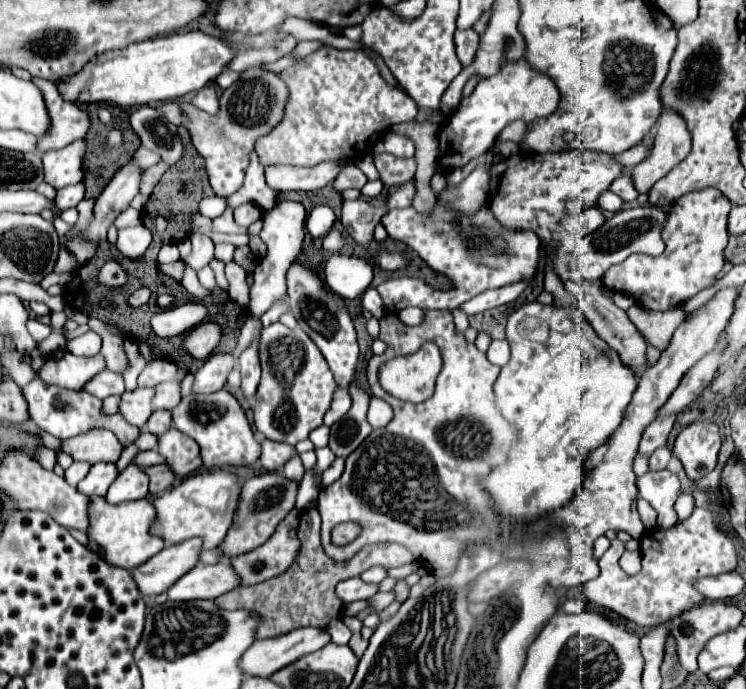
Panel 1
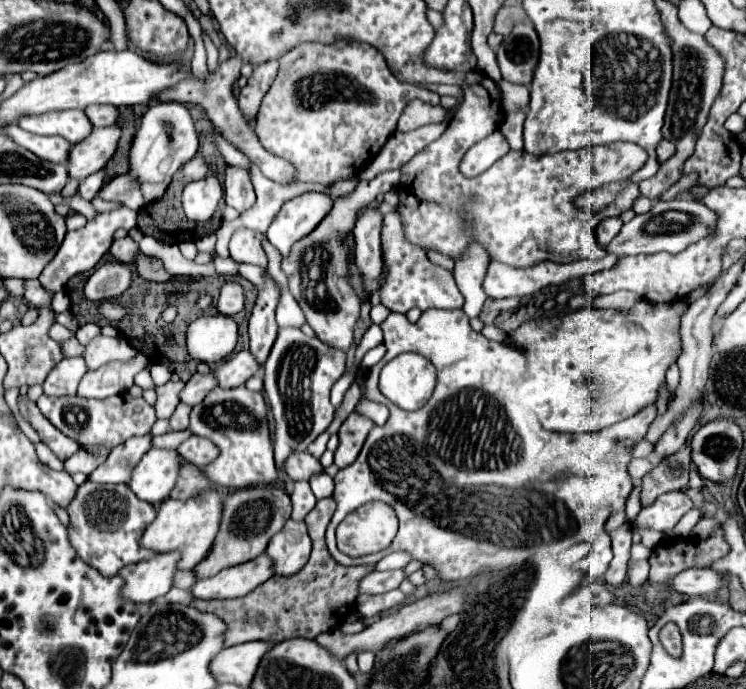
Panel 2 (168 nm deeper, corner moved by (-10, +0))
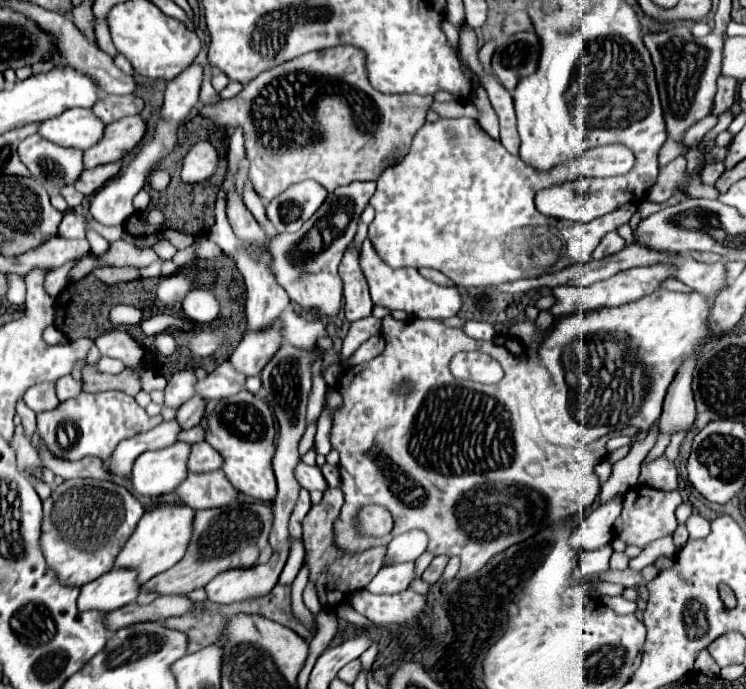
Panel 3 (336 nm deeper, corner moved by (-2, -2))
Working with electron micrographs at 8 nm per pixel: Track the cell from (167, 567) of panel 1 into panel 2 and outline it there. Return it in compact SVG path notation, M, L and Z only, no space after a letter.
M156 553L154 557L126 565L118 575L126 579L124 597L134 603L152 603L154 599L166 595L174 587L174 575L178 571L180 553Z

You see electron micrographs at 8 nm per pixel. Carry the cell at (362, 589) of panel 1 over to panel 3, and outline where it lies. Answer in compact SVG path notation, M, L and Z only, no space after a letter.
M396 563L392 567L384 567L378 575L366 585L370 593L398 593L410 587L414 581L414 563Z

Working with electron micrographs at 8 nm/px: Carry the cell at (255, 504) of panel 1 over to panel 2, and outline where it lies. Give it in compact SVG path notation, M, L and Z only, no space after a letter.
M276 485L248 487L248 489L238 489L230 493L224 501L224 519L216 535L216 541L208 557L196 565L194 569L196 575L210 577L226 567L234 567L256 559L266 551L270 537L278 533L284 527L284 523L290 519L290 513L292 513L292 501L282 487L276 487Z

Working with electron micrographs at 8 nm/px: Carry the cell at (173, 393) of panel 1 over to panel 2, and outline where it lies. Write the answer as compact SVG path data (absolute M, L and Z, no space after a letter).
M196 373L196 375L192 375L192 379L184 385L184 389L182 389L182 393L180 393L180 401L182 403L186 403L186 405L198 405L204 397L206 397L206 393L208 391L212 391L216 387L216 379L214 379L214 375L210 373L210 375L200 375L200 373Z

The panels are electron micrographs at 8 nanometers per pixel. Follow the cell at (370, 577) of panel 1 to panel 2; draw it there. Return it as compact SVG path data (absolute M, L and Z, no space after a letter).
M396 551L396 553L390 553L386 555L382 561L378 561L374 565L376 571L392 571L392 569L402 569L410 563L410 555L404 553L404 551Z

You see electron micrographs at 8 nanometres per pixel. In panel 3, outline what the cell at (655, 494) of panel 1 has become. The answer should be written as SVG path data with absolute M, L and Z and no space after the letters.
M636 485L632 487L622 501L622 513L614 521L614 535L622 539L626 545L636 545L644 549L648 543L668 537L676 531L678 519L676 519L676 507L682 503L682 497L678 491L662 491L648 485Z

